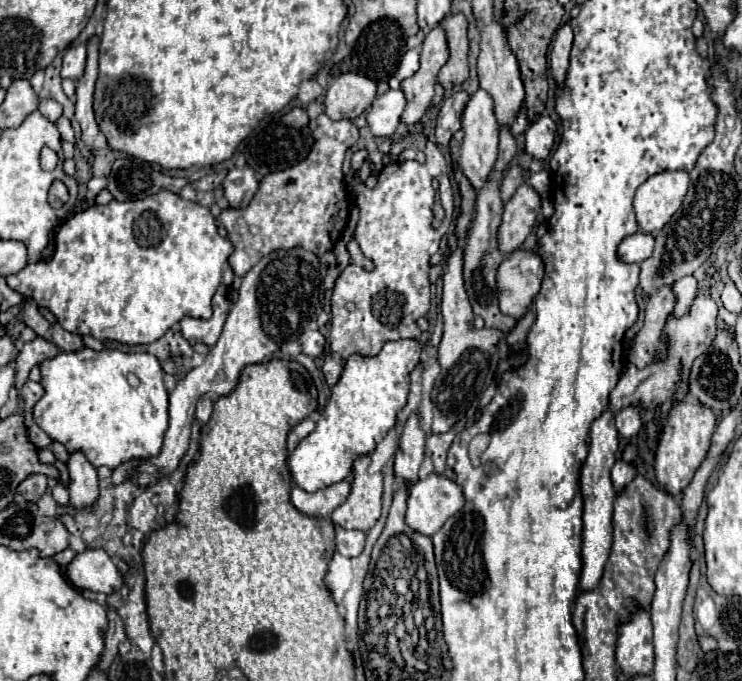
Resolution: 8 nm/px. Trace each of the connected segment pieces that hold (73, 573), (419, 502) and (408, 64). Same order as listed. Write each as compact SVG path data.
M86 550L66 566L70 582L82 590L112 594L122 588L124 580L112 558L104 550Z
M432 474L412 484L406 522L410 522L410 528L426 536L432 536L462 506L464 506L462 488L446 476Z
M408 50L408 52L402 56L402 60L400 60L400 66L398 66L396 76L398 76L400 80L406 80L406 78L414 76L414 74L418 72L418 68L420 68L420 52L418 52L418 50Z

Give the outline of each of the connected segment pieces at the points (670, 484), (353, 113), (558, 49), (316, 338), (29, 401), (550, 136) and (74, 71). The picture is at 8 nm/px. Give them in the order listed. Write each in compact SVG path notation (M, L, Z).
M678 402L666 414L666 418L662 420L662 434L658 440L656 462L654 462L656 480L662 490L666 490L672 496L684 492L684 488L692 482L696 470L700 468L700 464L708 454L714 428L716 428L716 416L712 414L712 410L694 406L690 402Z
M340 74L332 80L326 92L326 114L332 120L354 120L366 112L376 98L376 84L360 74Z
M564 24L558 30L556 40L552 44L552 52L550 52L550 68L552 68L552 74L554 74L558 86L564 84L564 74L566 74L566 68L568 68L570 48L572 48L572 28L568 24Z
M306 330L306 332L302 332L300 342L302 342L304 354L308 354L308 356L312 356L312 358L316 358L316 356L322 356L322 354L324 354L326 338L324 338L318 330Z
M26 382L22 388L20 388L20 396L22 396L22 400L24 400L24 416L26 418L30 418L32 416L32 408L34 408L34 404L42 398L42 394L44 394L44 390L42 390L42 386L38 384L38 382Z
M540 116L526 130L526 152L538 160L546 160L554 146L556 122L550 116Z
M70 46L64 54L64 64L62 64L62 78L70 78L78 82L84 76L86 70L86 46Z

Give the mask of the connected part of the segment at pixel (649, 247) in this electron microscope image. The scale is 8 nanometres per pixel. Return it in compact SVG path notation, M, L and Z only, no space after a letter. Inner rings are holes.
M636 232L636 234L622 240L622 244L618 246L618 256L624 262L640 264L642 260L650 258L652 250L654 250L654 236L644 234L644 232Z

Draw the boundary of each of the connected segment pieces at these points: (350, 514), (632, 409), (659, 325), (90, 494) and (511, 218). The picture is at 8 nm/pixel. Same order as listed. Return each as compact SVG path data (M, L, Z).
M370 456L354 460L352 492L344 504L332 512L332 520L350 530L368 532L380 518L382 474L370 474Z
M628 406L628 408L622 408L616 416L616 428L618 428L618 434L620 436L636 436L642 428L642 418L640 418L640 412L636 406Z
M664 286L654 298L646 302L646 316L644 316L644 326L636 334L632 352L630 352L630 362L638 368L646 368L658 360L664 360L666 350L668 350L668 340L666 340L666 322L668 316L672 314L676 306L676 294L672 286Z
M70 454L68 460L68 472L70 472L70 504L76 510L90 508L100 496L98 488L98 476L96 468L90 466L90 462L84 458L84 454Z
M522 184L506 202L502 224L498 228L498 244L504 254L512 254L524 244L538 220L538 214L540 194L530 184Z

